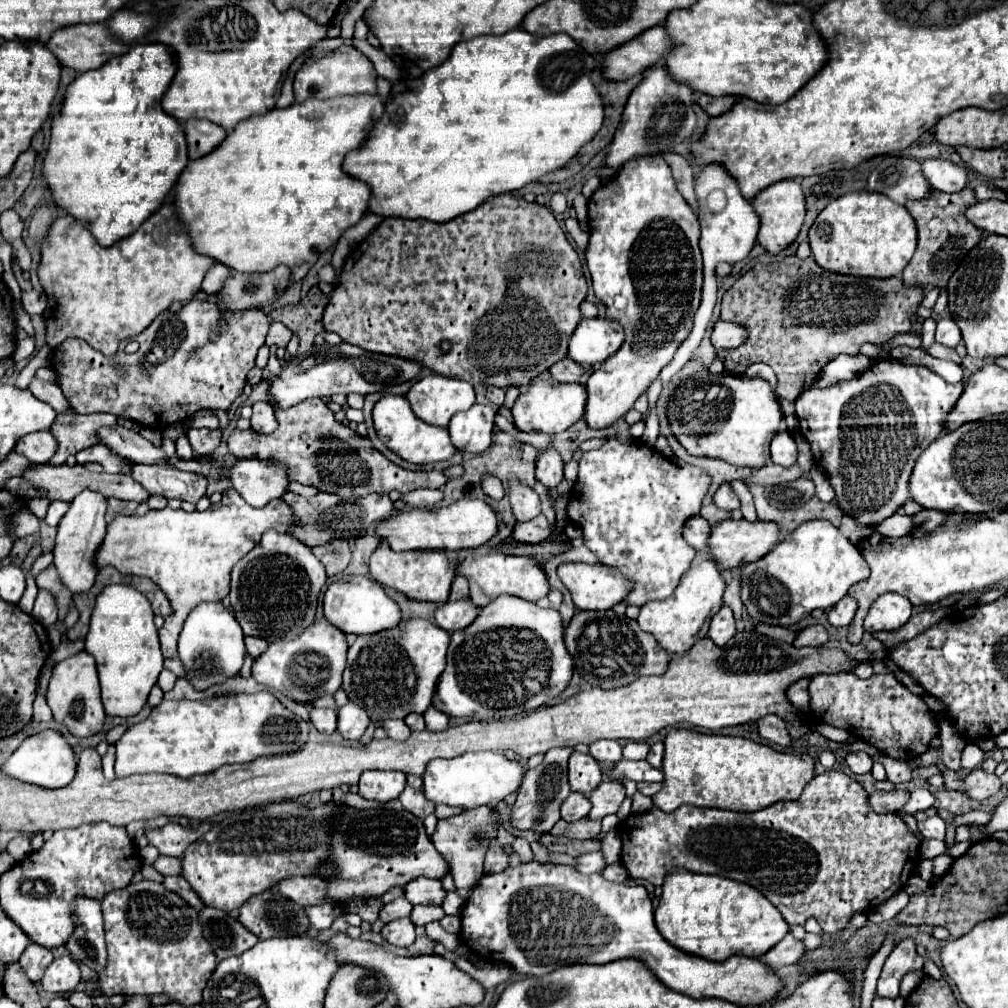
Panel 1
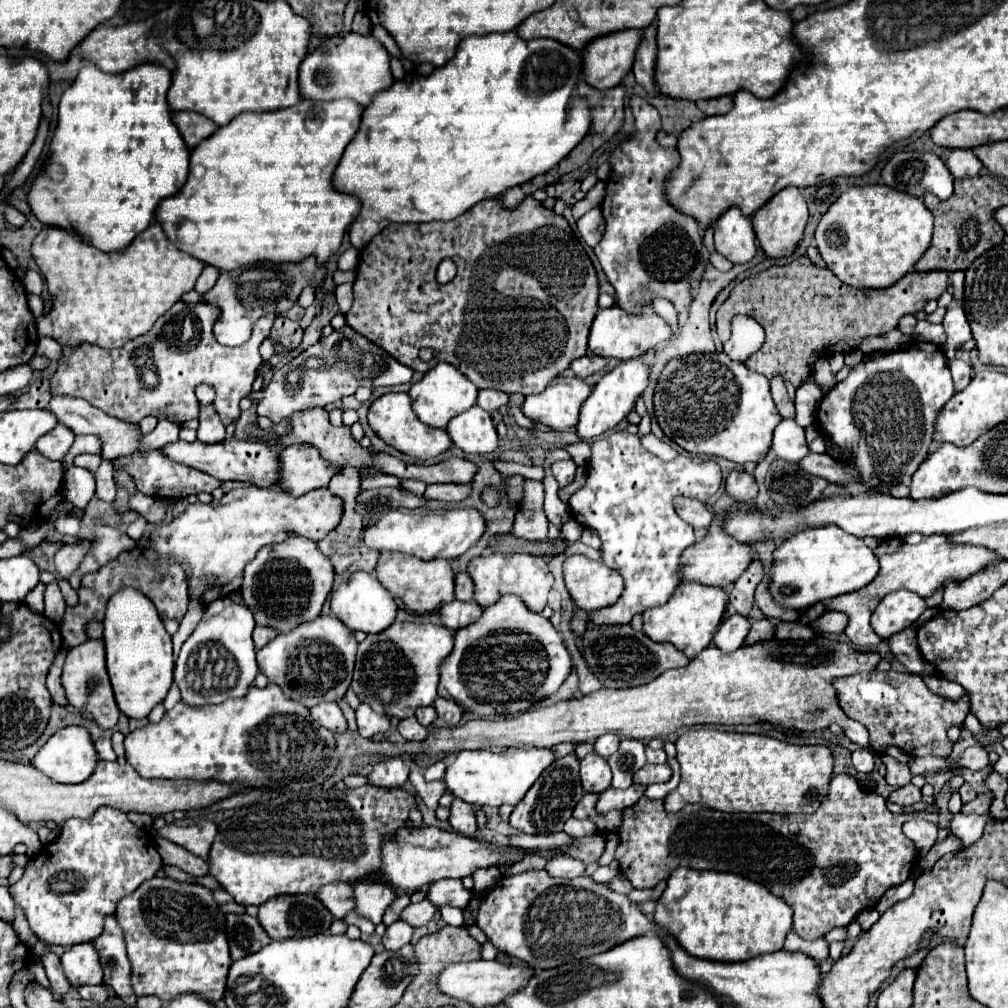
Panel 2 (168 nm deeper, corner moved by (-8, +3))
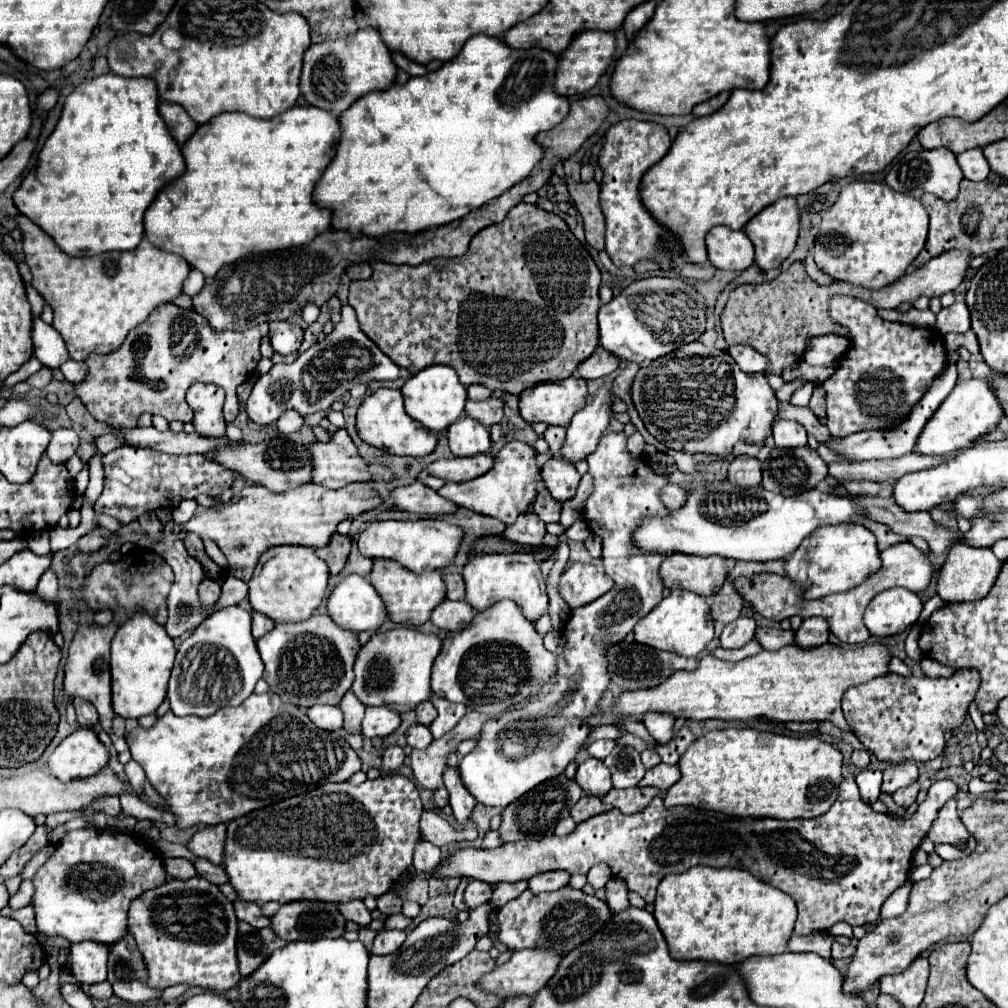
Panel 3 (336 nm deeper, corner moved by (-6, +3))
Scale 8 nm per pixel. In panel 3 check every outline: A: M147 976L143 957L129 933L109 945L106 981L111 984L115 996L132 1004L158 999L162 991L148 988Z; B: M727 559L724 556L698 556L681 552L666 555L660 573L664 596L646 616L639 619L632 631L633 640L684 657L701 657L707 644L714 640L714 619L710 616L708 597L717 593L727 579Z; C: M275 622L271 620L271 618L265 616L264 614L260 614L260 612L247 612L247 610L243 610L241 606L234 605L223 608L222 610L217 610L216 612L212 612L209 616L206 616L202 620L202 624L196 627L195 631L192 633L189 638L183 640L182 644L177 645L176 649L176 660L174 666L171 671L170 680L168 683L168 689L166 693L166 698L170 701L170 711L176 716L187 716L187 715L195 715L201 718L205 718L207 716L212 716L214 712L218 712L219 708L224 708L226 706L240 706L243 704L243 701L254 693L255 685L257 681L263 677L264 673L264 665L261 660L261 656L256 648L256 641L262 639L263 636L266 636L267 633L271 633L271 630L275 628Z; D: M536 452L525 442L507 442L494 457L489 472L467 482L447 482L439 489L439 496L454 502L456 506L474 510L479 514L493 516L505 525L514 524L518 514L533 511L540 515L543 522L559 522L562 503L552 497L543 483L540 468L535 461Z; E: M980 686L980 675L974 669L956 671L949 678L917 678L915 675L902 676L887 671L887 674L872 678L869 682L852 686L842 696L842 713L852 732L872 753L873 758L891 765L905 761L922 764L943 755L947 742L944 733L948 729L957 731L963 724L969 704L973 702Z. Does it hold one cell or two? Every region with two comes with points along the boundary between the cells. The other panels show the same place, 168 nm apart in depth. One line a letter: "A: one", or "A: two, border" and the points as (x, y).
A: one
B: two, border (665, 590), (667, 588), (688, 589), (706, 598)
C: two, border (252, 612), (251, 635), (255, 641)
D: one
E: one

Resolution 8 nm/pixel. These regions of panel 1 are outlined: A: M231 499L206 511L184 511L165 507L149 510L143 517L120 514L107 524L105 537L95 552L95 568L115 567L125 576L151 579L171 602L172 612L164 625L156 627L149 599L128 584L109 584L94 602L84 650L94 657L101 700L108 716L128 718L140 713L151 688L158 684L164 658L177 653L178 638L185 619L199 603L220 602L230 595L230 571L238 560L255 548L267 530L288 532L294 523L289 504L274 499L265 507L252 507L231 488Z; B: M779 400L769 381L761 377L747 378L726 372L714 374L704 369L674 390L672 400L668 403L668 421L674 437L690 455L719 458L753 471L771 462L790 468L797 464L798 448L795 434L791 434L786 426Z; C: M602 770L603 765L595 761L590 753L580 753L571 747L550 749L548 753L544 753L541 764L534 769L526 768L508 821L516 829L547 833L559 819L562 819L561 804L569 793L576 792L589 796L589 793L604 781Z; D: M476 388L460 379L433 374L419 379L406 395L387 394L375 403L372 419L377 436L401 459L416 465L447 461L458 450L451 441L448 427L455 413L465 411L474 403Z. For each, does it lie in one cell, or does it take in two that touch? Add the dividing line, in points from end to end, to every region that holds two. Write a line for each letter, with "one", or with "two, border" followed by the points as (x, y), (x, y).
A: two, border (158, 628), (159, 647), (164, 657)
B: two, border (787, 430), (779, 432), (770, 440), (769, 453), (771, 461)
C: two, border (573, 750), (567, 760), (567, 782), (571, 792)
D: two, border (405, 395), (412, 412), (421, 421), (445, 428)

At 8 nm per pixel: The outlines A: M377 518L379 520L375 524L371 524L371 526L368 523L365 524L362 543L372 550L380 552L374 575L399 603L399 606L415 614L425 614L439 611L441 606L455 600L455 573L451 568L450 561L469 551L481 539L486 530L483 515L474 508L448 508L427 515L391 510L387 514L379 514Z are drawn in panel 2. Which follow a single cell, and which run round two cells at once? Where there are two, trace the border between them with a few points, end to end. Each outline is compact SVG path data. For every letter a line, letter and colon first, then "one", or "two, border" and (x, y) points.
A: two, border (380, 552), (382, 550), (391, 550), (415, 555), (425, 560), (442, 558), (449, 561)

